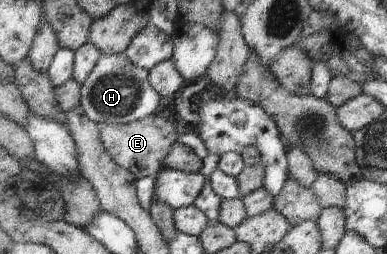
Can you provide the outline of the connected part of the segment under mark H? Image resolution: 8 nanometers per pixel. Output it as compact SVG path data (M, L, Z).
M125 53L102 54L85 82L80 84L81 108L87 118L100 125L122 125L153 115L161 97L149 84L148 71L135 66Z

